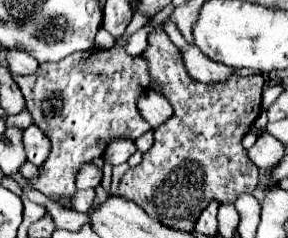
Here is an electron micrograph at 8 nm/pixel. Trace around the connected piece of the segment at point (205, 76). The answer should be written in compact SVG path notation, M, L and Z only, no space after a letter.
M169 17L162 24L171 41L180 49L191 79L201 81L201 83L219 83L219 81L225 81L231 73L237 73L237 75L255 74L252 69L227 69L225 65L219 65L215 61L207 61L207 57L203 57L203 53L196 45L191 45L183 38Z

